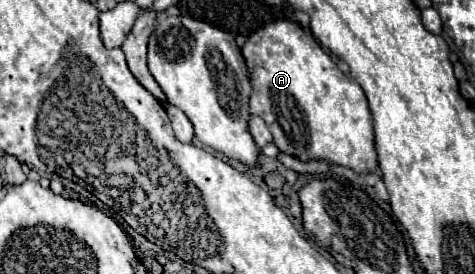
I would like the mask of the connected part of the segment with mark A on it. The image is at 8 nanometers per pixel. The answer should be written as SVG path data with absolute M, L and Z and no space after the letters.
M275 20L263 30L249 36L243 46L243 54L253 70L251 86L253 96L249 102L251 114L265 120L265 124L273 132L275 146L289 156L299 160L327 160L345 168L355 170L357 174L369 174L377 168L377 152L375 152L375 134L373 120L367 106L367 98L357 82L345 76L331 56L317 44L313 34L305 34L297 22Z

